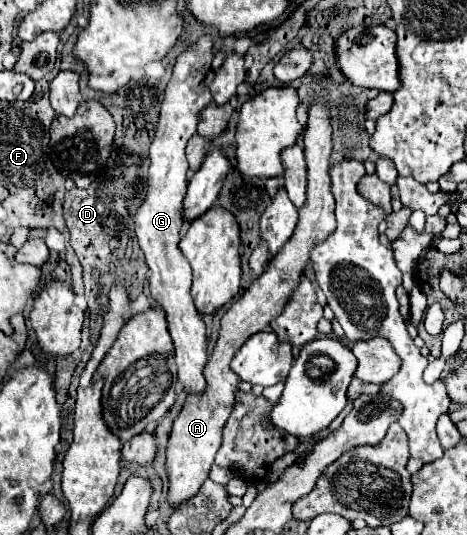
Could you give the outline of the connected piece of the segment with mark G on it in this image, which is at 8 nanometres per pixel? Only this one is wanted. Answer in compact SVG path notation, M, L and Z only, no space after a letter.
M208 36L200 38L196 46L182 52L176 60L174 74L166 86L158 128L150 146L150 168L148 168L148 186L142 204L134 214L134 232L138 238L138 246L146 256L146 264L150 268L150 290L156 298L158 306L164 308L168 330L176 348L176 364L178 364L178 380L182 390L190 396L202 396L206 390L204 368L208 362L208 336L202 314L194 306L190 298L190 282L192 270L186 262L184 254L178 248L182 232L186 228L184 218L184 198L188 188L188 160L184 156L186 142L192 138L198 126L198 114L212 102L208 82L212 82L212 40Z

